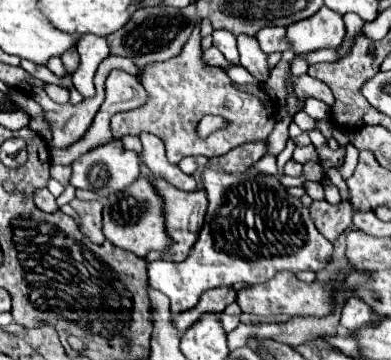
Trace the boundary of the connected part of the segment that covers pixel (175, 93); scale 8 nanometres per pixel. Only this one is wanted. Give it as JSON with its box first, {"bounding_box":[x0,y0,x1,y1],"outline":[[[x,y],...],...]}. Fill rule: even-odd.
{"bounding_box":[111,23,275,165],"outline":[[[199,23],[191,33],[189,41],[183,45],[181,53],[165,63],[149,63],[143,69],[143,87],[147,91],[147,103],[133,111],[117,113],[111,119],[111,131],[115,139],[123,135],[139,135],[141,131],[149,131],[157,135],[167,149],[169,163],[177,165],[181,159],[191,155],[205,157],[221,157],[229,149],[239,143],[249,141],[265,141],[269,133],[275,129],[275,103],[269,99],[269,107],[261,107],[261,99],[239,91],[237,85],[229,79],[223,67],[211,67],[203,63],[201,47],[199,47]],[[205,115],[221,115],[231,125],[217,133],[211,133],[207,139],[199,139],[195,133],[197,123]]]}

